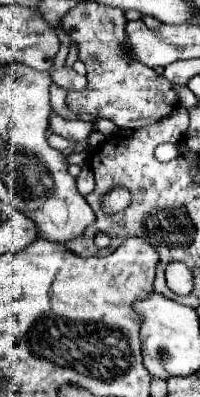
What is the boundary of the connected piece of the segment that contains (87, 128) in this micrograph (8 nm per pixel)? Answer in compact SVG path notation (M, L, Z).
M58 113L50 115L50 129L52 133L66 137L66 139L84 139L92 131L92 123L86 123L82 119L64 119Z

